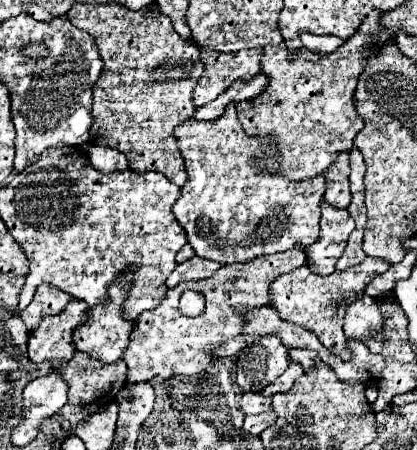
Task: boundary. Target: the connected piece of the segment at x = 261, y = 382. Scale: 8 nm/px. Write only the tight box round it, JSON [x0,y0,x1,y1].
[237,336,289,392]

